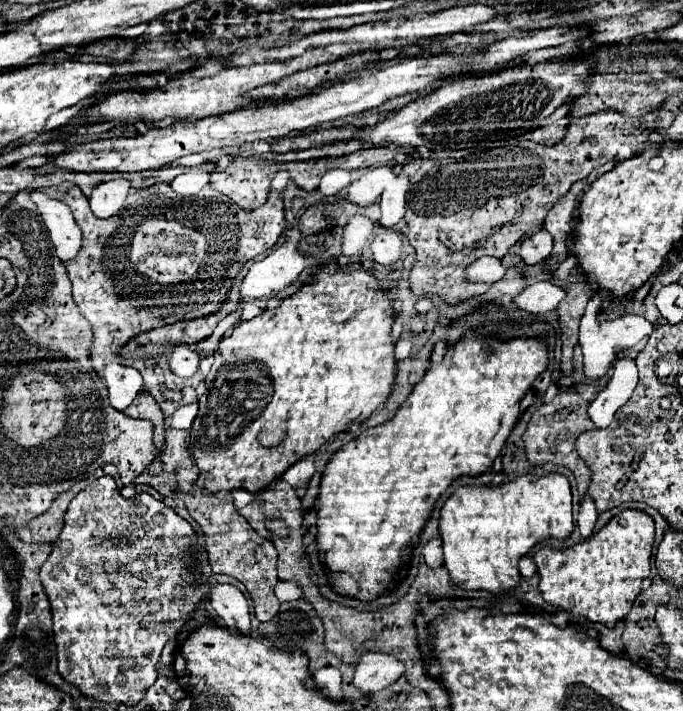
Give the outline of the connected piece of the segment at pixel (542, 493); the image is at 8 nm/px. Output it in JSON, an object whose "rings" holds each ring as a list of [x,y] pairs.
{"rings":[[[523,474],[511,480],[509,484],[501,484],[497,488],[491,486],[461,486],[455,494],[445,502],[439,518],[439,534],[443,542],[445,568],[451,574],[451,584],[463,590],[487,590],[487,592],[505,592],[513,590],[519,584],[519,560],[531,552],[533,546],[557,538],[565,540],[573,532],[573,516],[571,516],[571,488],[563,474],[549,476],[533,476]]]}

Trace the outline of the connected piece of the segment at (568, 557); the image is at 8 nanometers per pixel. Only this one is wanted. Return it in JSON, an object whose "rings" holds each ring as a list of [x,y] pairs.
{"rings":[[[625,510],[591,538],[567,550],[541,548],[533,560],[539,572],[543,598],[565,612],[589,622],[615,628],[631,612],[633,600],[641,594],[641,584],[651,576],[651,548],[655,542],[653,518],[639,510]]]}

